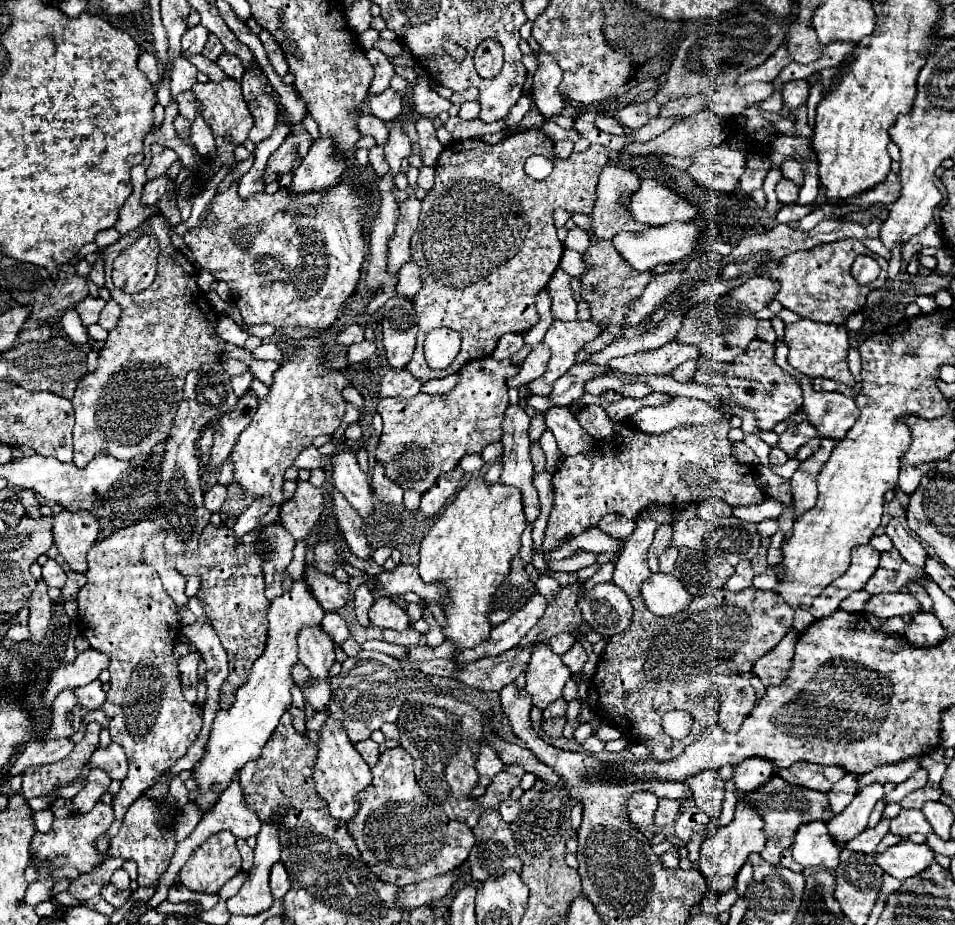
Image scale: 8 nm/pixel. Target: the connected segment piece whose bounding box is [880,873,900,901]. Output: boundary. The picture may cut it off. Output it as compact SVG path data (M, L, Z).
M884 875L884 883L882 883L882 889L880 889L880 899L888 899L892 893L896 893L896 889L900 889L900 881L896 881L892 875Z

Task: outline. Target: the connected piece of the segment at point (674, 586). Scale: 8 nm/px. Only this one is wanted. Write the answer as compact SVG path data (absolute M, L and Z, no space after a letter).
M652 573L642 583L642 599L646 607L658 617L672 617L684 611L692 603L692 595L684 585L670 573Z

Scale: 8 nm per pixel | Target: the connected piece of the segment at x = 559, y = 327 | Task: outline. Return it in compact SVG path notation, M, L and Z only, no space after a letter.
M552 321L544 335L544 343L550 347L550 361L542 377L528 383L532 395L548 397L552 393L552 383L564 375L572 365L576 353L600 335L600 327L592 321Z

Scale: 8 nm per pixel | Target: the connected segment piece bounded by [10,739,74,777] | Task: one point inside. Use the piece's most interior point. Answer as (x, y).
(36, 753)

